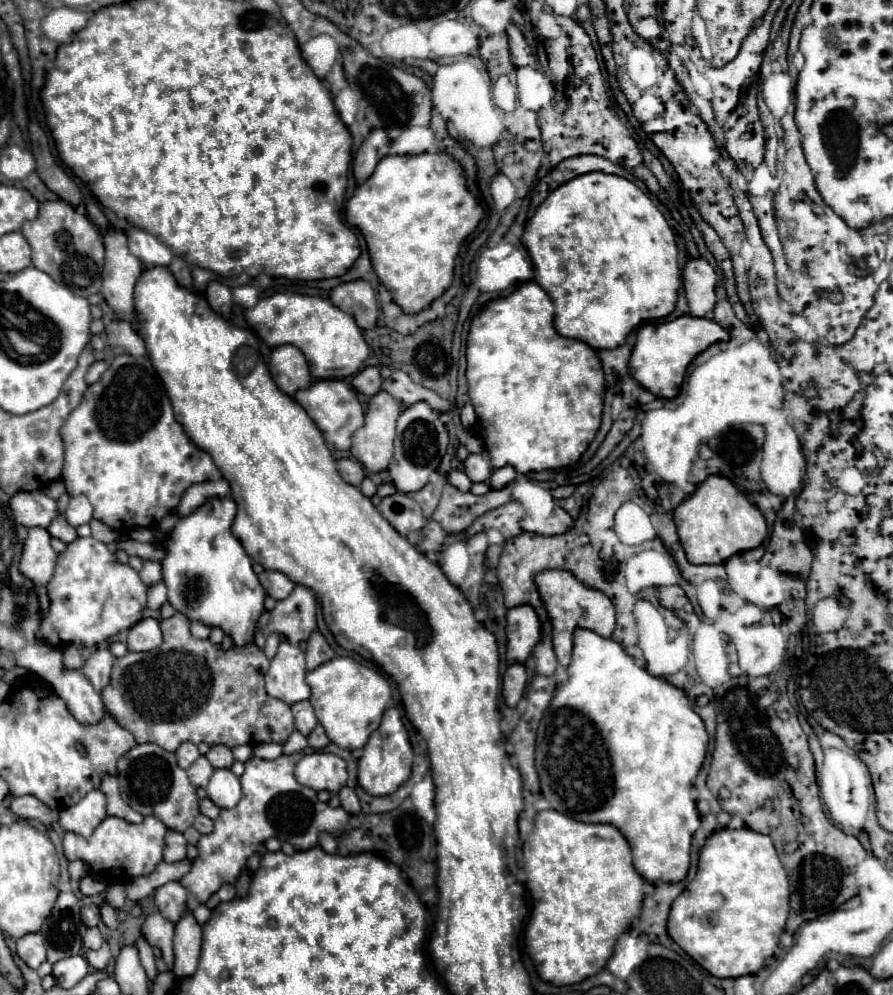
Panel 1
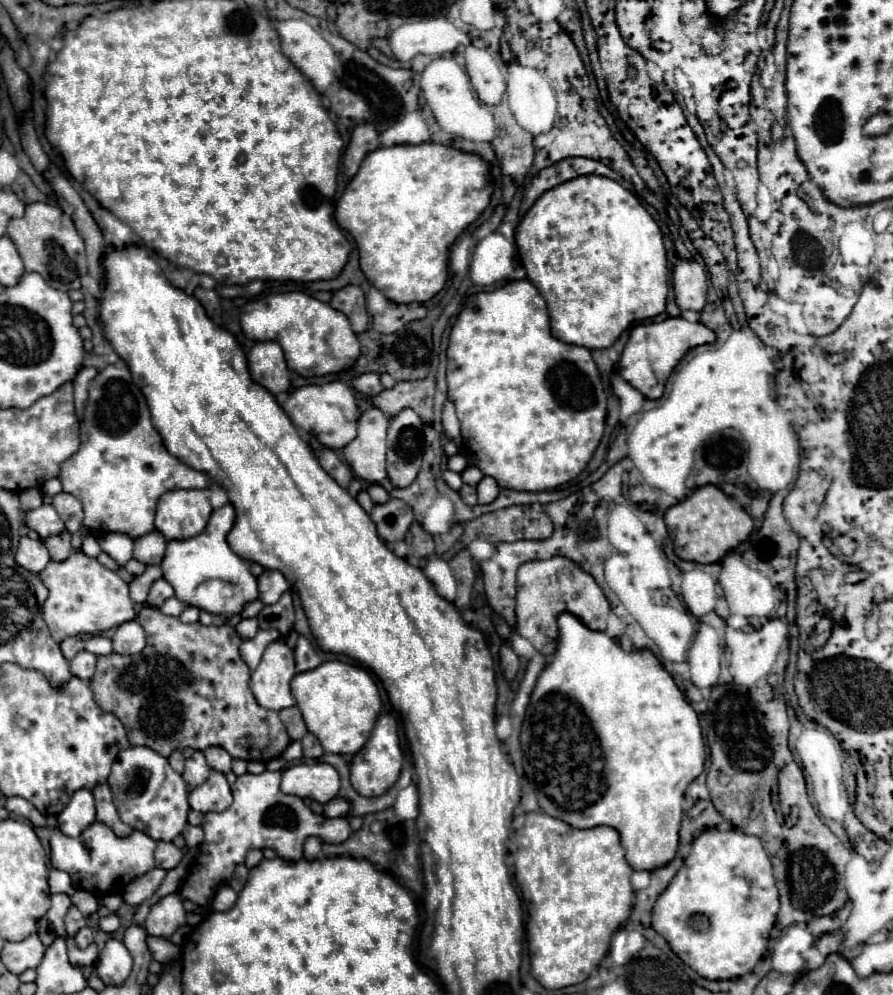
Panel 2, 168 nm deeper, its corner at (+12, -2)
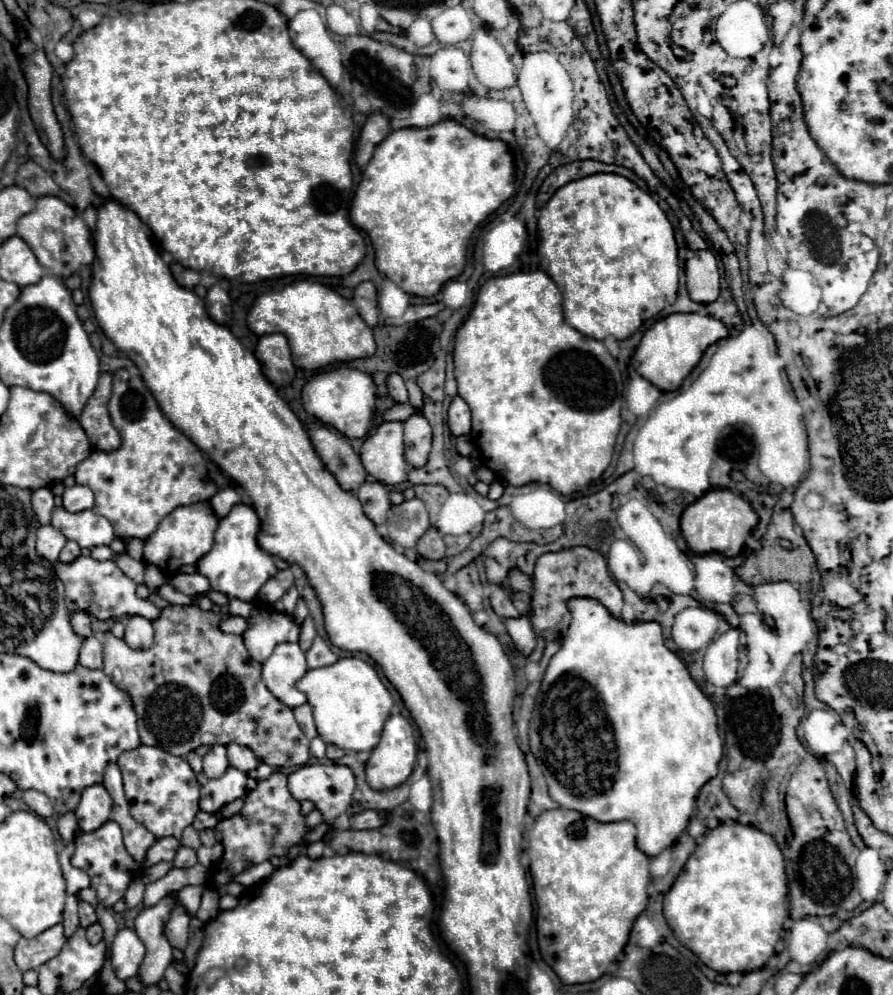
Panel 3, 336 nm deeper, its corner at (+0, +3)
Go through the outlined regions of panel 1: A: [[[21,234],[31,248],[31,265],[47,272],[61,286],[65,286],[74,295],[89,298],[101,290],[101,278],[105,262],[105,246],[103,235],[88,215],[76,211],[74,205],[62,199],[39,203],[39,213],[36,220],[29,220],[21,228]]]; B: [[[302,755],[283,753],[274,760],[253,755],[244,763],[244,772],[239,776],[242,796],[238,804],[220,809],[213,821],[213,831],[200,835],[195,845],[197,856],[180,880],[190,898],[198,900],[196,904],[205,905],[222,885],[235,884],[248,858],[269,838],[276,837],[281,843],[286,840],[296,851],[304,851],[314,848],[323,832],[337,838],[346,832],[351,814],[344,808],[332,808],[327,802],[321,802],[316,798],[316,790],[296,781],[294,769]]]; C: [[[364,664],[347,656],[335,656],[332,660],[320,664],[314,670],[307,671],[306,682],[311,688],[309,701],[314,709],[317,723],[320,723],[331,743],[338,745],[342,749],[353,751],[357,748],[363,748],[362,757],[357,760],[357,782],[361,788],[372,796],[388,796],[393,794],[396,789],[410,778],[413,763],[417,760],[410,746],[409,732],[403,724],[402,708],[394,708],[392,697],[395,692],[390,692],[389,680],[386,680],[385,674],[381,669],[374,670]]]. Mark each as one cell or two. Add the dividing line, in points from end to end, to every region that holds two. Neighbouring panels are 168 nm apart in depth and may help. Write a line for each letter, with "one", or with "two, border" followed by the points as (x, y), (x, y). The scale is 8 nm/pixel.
A: one
B: one
C: two, border (392, 705), (383, 712), (378, 727), (367, 738), (363, 746), (364, 748)

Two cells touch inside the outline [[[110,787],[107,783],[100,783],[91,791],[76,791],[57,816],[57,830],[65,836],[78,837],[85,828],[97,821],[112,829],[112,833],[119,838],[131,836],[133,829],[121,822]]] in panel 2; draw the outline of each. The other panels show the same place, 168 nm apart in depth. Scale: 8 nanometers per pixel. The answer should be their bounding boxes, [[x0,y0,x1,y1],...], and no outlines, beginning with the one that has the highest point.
[[91,783,133,838],[57,790,96,837]]

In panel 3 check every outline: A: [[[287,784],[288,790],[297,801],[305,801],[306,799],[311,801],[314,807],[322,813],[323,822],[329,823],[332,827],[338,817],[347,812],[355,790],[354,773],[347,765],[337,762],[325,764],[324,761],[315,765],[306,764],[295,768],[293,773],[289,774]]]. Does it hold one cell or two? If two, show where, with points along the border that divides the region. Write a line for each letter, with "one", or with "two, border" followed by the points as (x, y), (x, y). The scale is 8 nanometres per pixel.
A: one

